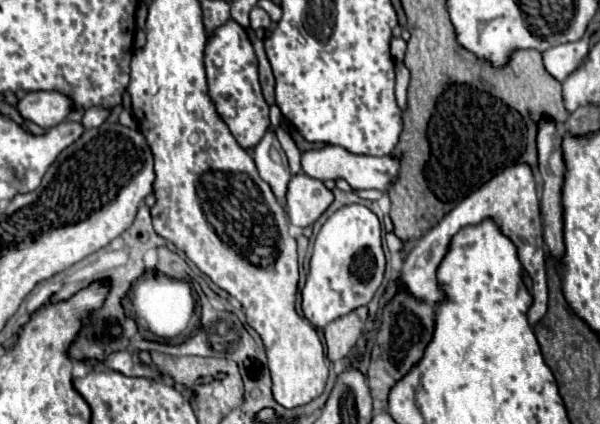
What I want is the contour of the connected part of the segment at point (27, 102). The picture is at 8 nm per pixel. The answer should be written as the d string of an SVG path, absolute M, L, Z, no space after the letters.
M58 91L26 93L18 103L18 113L24 119L34 121L42 129L62 123L72 109L74 109L72 99Z

